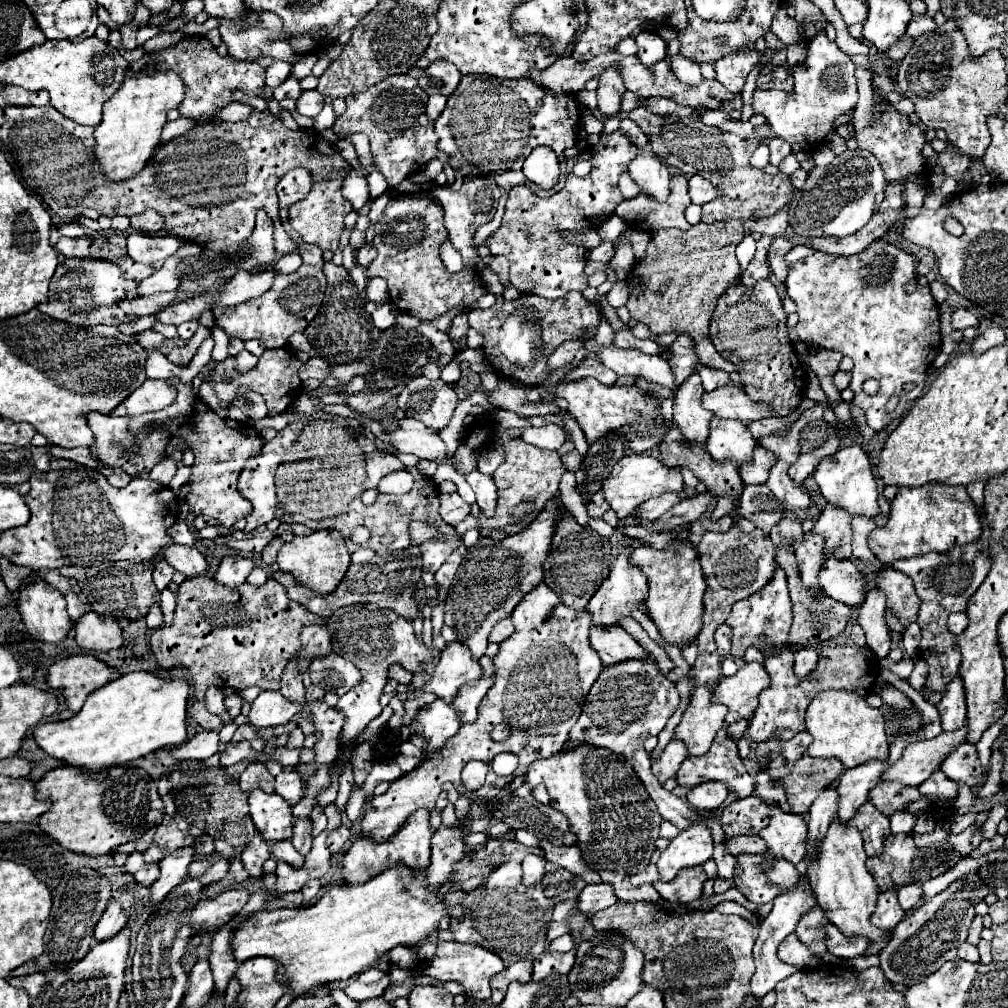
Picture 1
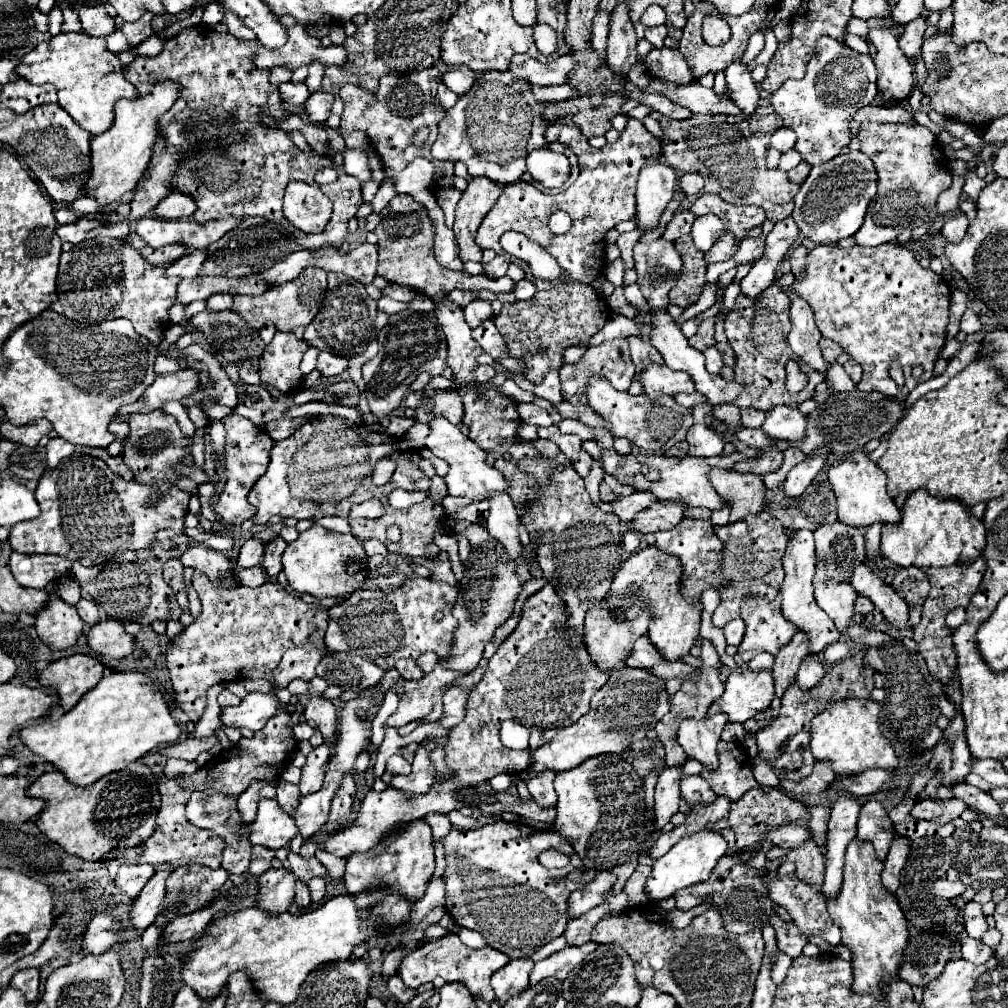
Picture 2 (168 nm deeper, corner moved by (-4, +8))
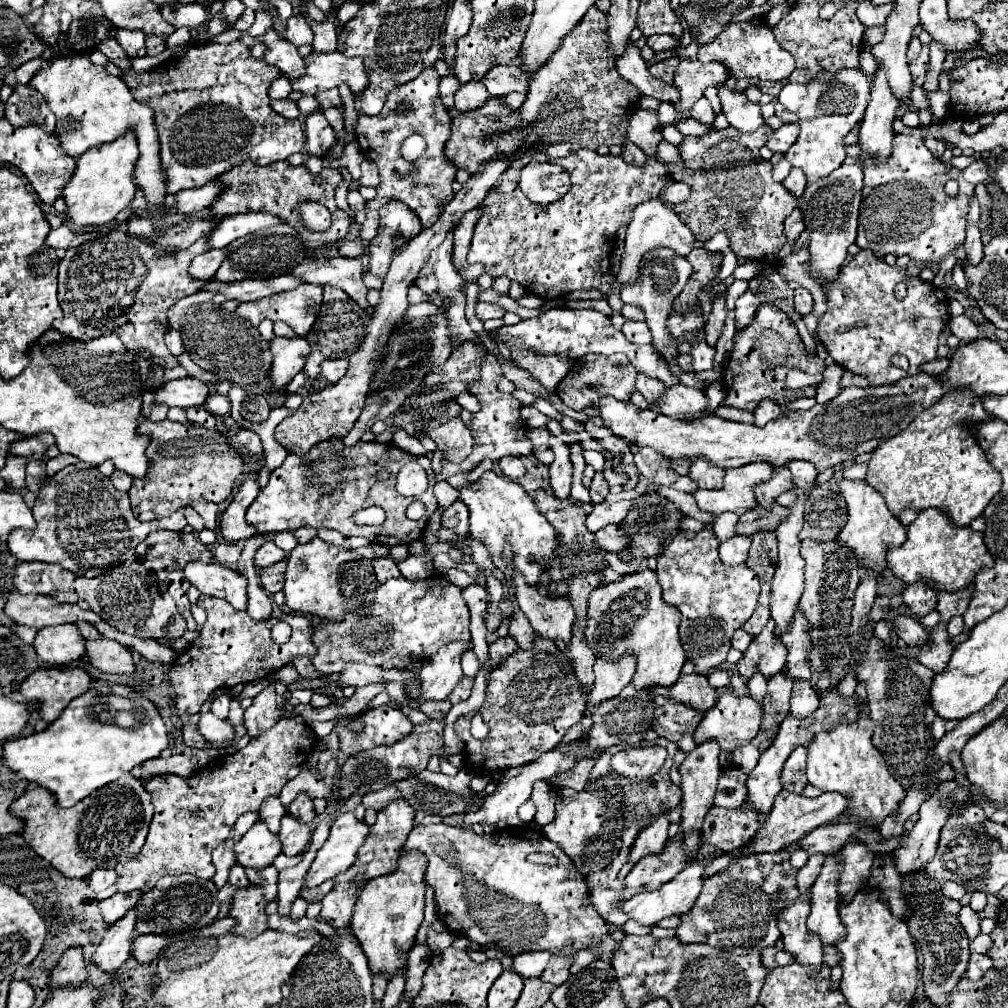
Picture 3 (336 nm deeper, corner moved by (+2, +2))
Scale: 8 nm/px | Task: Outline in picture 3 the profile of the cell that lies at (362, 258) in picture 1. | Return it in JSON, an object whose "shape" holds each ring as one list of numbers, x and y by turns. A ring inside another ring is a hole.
{"shape":[[305,258,299,266,291,268,291,276,313,282,329,284,333,288,345,290,359,306,367,308,367,288,363,284,363,264,361,258]]}

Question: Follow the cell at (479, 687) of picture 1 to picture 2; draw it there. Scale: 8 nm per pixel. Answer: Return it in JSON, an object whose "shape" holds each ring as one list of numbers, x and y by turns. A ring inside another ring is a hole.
{"shape":[[449,688,443,696,443,714,439,718,439,724,443,728,451,728,459,724,465,716,465,702,469,698,469,692,463,688]]}

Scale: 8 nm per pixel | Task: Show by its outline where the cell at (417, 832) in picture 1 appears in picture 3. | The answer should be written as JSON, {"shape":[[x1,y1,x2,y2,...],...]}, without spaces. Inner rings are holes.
{"shape":[[403,852,395,872,367,880,359,890,355,912,351,916,351,930,373,972,381,972,389,978,395,970,399,970,399,966,407,964,407,952,411,950,417,928,423,922,423,898,427,886,425,870,427,860,421,852]]}

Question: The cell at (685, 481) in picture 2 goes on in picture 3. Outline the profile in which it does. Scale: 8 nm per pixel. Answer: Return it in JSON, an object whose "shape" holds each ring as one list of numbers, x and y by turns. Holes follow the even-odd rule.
{"shape":[[765,462,727,468,723,478,723,488,717,490,699,488,693,492,693,498,697,500,701,512,709,512,709,514,735,512,741,516,755,506,755,498,753,498,755,482,763,482,771,478,771,474,773,474,773,466]]}

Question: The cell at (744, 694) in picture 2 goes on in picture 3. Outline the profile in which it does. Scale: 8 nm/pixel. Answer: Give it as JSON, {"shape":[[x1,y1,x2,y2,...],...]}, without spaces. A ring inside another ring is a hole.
{"shape":[[725,690,725,692,719,694,717,704,713,706,713,710,707,710,703,720,699,722,699,726,695,730,695,742,701,744,701,742,707,742,707,738,715,738,719,742,721,750,731,752,739,746,749,744,755,738,755,734,759,732,761,720,763,720,761,702,757,702,751,694,735,696,731,690]]}

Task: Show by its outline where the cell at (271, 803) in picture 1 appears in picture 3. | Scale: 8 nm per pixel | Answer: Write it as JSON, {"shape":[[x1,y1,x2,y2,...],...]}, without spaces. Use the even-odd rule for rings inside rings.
{"shape":[[255,822,249,832,235,844,235,856,241,866,265,868,273,864,275,856,281,852,281,840,273,834,265,822]]}

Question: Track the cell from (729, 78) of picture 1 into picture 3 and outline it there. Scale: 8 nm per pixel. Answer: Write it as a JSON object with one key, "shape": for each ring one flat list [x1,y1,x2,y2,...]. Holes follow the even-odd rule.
{"shape":[[721,84,717,94,719,94,721,106,723,106,723,114,727,116,729,124,735,126,737,130,751,132,765,124,765,120,759,112,759,104,749,102,743,92,739,92,727,84]]}

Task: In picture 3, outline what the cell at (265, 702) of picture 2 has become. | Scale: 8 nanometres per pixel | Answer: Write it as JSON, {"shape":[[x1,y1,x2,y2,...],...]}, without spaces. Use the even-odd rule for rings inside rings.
{"shape":[[213,712,201,716,199,720,199,732,205,740,217,740,217,742,231,742,235,738,235,726,227,718,217,718]]}

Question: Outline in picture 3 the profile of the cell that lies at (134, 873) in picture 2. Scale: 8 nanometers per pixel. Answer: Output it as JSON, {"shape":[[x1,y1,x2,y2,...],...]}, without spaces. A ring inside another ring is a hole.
{"shape":[[135,890,127,894,117,892,117,894,113,894,111,898,101,900,101,902,99,902,99,910,101,910,103,920,105,920,107,924,117,922,119,918,123,918,123,916,127,914,127,910,129,910,131,906,135,906,135,904,137,904,137,900,139,900,141,896,142,892]]}

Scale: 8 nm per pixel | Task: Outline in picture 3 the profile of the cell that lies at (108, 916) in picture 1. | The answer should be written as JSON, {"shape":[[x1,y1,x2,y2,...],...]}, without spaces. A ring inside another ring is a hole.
{"shape":[[73,946,63,952,59,964,51,972,51,986,71,986,81,984,87,978,87,964,83,958,83,946]]}

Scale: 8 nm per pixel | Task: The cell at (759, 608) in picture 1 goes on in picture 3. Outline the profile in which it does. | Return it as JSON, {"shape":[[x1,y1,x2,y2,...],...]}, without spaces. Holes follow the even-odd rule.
{"shape":[[769,620,759,636,753,638,749,648,745,650,743,658,737,662,737,670,741,676,749,678,753,670,763,672,765,678,783,670,787,658,787,646,775,636,775,622]]}

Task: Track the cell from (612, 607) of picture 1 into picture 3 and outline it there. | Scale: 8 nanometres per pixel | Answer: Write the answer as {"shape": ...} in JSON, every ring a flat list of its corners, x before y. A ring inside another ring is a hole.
{"shape":[[623,654,617,660,597,658,595,666,593,666,595,682,589,690,589,706,595,706,595,704,619,694,623,690,623,686,631,682,635,666,637,666,635,654]]}

